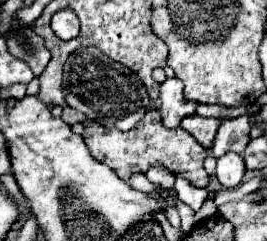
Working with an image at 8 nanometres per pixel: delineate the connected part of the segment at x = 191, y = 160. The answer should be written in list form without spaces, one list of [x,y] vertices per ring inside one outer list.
[[[151,109],[131,131],[123,133],[119,129],[105,129],[97,123],[89,123],[85,131],[85,143],[91,155],[99,161],[109,165],[121,179],[127,179],[131,173],[139,171],[145,173],[149,167],[165,167],[171,173],[179,173],[195,187],[207,187],[209,175],[203,169],[203,161],[207,157],[207,149],[201,147],[185,129],[175,127],[167,129],[161,125],[161,117],[155,109]]]

